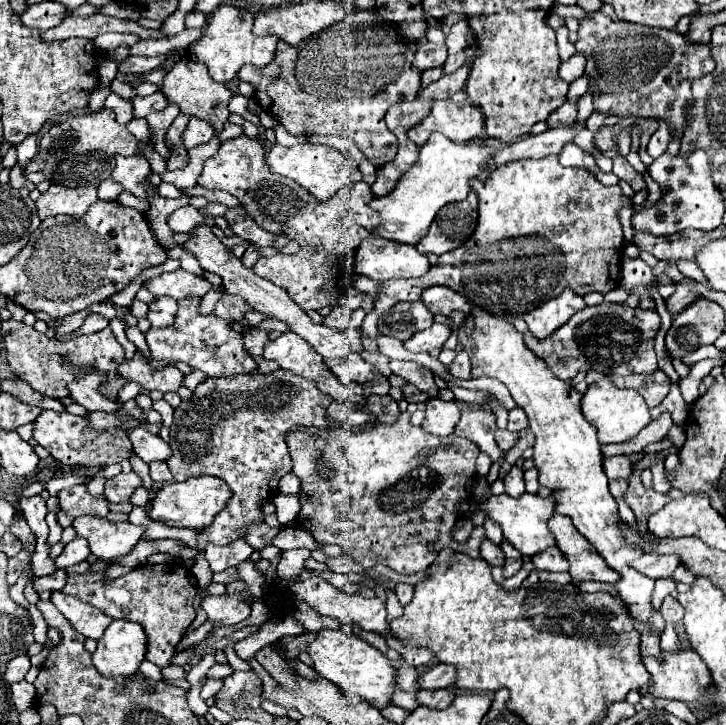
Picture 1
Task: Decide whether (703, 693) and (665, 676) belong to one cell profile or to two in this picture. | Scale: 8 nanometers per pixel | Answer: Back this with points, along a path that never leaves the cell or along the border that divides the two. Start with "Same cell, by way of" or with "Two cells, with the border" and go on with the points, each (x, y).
Same cell, by way of (685, 681)

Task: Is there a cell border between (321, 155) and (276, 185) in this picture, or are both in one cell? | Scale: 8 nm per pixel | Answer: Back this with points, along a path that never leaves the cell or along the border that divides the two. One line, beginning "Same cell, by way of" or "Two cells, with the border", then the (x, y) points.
Two cells, with the border (267, 146), (264, 163), (267, 164), (268, 171), (276, 175), (286, 176), (289, 180), (294, 180), (315, 196), (317, 200), (327, 201), (336, 194)

